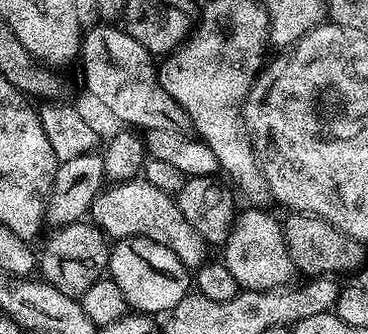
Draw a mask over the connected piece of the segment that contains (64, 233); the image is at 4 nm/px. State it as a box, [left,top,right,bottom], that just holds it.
[39,220,110,299]

